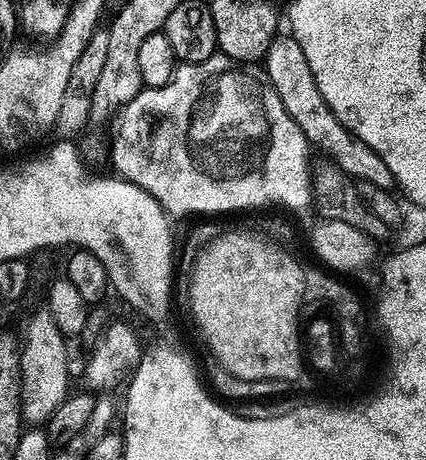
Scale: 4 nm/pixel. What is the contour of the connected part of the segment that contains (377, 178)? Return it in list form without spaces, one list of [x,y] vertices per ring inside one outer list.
[[[278,35],[273,38],[263,58],[263,72],[269,86],[279,95],[287,115],[295,119],[295,127],[303,131],[303,135],[316,152],[318,149],[323,156],[330,157],[347,176],[354,177],[354,182],[371,183],[380,189],[394,188],[393,176],[391,171],[387,171],[383,159],[379,159],[377,153],[371,151],[359,138],[347,132],[327,107],[323,95],[319,95],[315,79],[311,75],[311,67],[307,67],[307,59],[303,56],[303,47],[299,47],[293,36]]]

